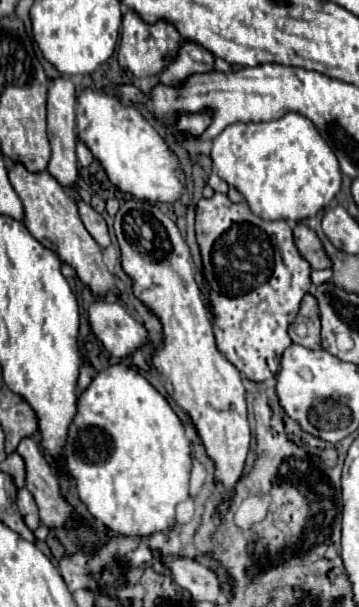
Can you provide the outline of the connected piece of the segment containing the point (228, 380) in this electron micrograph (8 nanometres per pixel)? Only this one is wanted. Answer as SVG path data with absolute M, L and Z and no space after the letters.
M129 199L117 211L113 229L121 247L123 271L133 281L133 295L159 317L163 327L163 339L157 343L151 363L165 377L165 389L171 399L191 417L207 457L215 463L215 483L225 487L225 501L219 505L219 515L225 515L235 497L235 485L241 479L251 443L243 377L215 347L189 247L177 225L159 207Z

